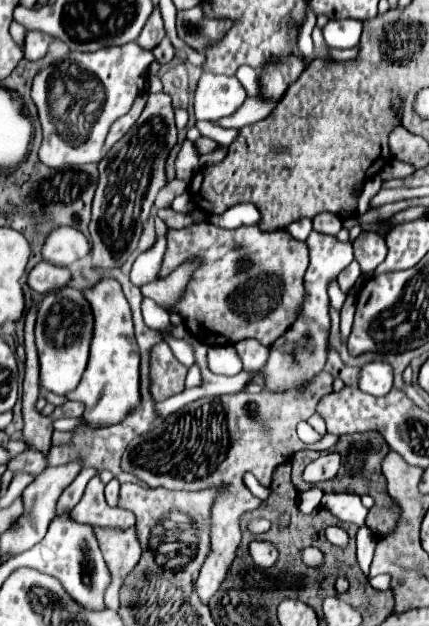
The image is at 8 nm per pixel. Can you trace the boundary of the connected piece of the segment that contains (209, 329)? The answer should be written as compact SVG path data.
M208 221L192 223L192 225L182 227L182 229L168 229L166 237L168 237L168 249L166 249L166 255L164 255L160 273L158 273L160 279L168 277L168 273L174 271L174 269L176 269L178 265L182 265L184 261L194 259L194 257L200 259L200 265L194 269L194 273L192 273L192 277L190 277L190 281L188 281L188 285L186 285L180 301L176 301L176 305L174 305L174 309L172 309L174 313L180 313L180 317L182 317L182 321L184 321L184 325L186 325L186 329L188 329L188 333L190 333L192 337L196 337L198 341L202 341L202 343L206 343L206 345L234 345L234 343L238 343L238 341L242 341L242 339L258 339L262 345L270 347L280 335L284 335L284 333L294 325L294 321L296 321L296 317L298 317L298 313L300 313L300 305L304 303L304 297L306 297L304 273L306 273L308 263L310 263L310 261L308 261L308 247L306 247L306 243L292 239L292 237L290 237L286 231L282 231L282 229L278 229L278 231L262 231L260 227L224 229L224 227L212 225L212 223L208 223Z

